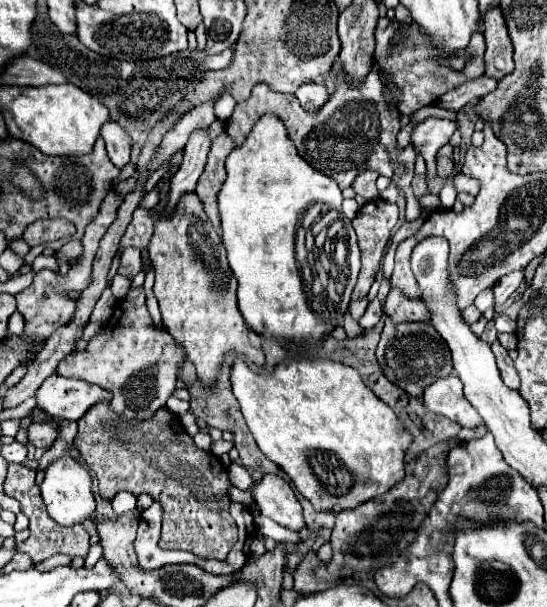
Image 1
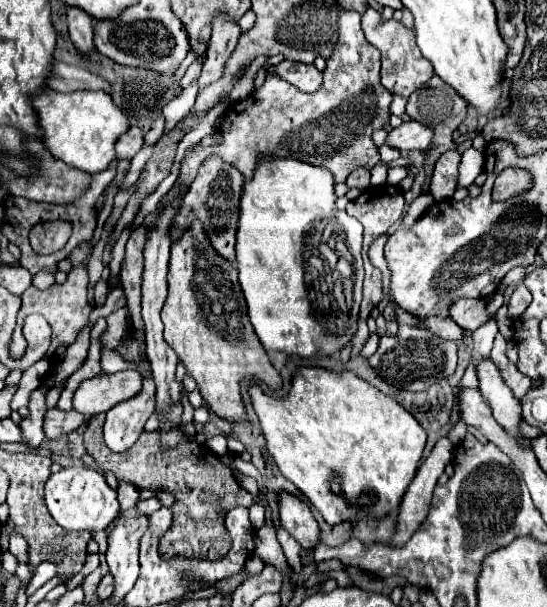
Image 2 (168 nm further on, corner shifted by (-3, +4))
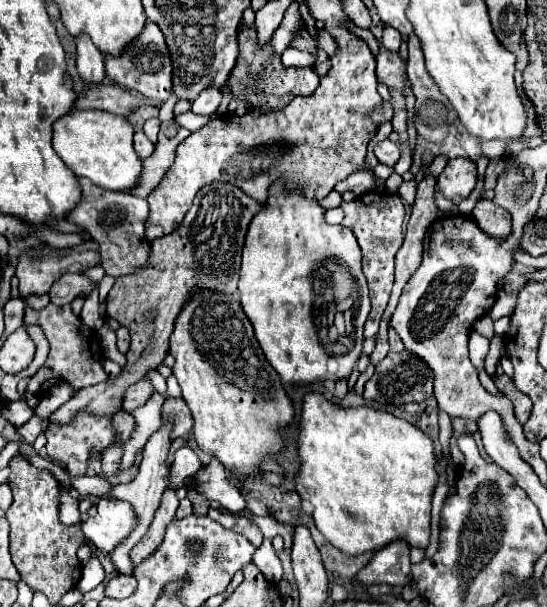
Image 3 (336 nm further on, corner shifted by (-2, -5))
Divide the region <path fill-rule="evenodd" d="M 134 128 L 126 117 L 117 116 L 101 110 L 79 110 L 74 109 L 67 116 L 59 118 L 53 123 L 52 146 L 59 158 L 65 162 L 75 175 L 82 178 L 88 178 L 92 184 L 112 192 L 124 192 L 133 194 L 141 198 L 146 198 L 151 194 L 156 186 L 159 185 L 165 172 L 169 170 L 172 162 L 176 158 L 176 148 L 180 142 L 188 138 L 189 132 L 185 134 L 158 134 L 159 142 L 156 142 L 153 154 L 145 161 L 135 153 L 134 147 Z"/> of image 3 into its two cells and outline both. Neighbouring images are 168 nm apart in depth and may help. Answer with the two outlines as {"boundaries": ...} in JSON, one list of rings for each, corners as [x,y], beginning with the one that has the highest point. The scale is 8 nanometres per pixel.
{"boundaries":[[[[74,109],[53,123],[52,146],[75,175],[112,192],[130,193],[140,182],[143,159],[135,153],[134,128],[126,117],[101,110]]],[[[189,132],[185,134],[158,134],[159,142],[156,142],[153,154],[143,162],[143,170],[140,182],[136,189],[130,190],[130,194],[146,198],[159,185],[165,172],[169,170],[176,158],[176,148],[180,142],[188,138]]]]}

